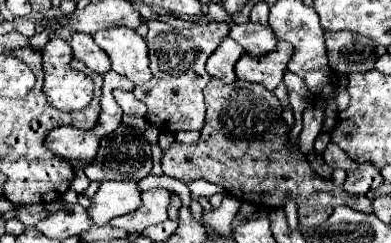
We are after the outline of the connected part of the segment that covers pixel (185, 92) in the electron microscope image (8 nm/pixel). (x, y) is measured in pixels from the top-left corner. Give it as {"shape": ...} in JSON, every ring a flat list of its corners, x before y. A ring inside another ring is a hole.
{"shape":[[149,20,149,60,153,78,143,86,137,86,133,94,147,104,147,122,155,124,161,132,179,132,179,130,201,130,205,122,205,102,203,88,209,82,205,62,211,52,219,46,223,36,229,34,227,22,193,26,193,28,173,28,161,20]]}

